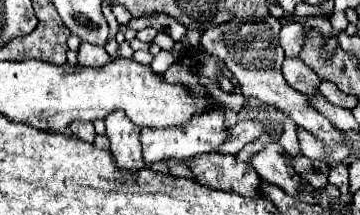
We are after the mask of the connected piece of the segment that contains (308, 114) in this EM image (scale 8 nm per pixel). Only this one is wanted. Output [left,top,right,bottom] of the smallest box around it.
[201,16,343,144]

